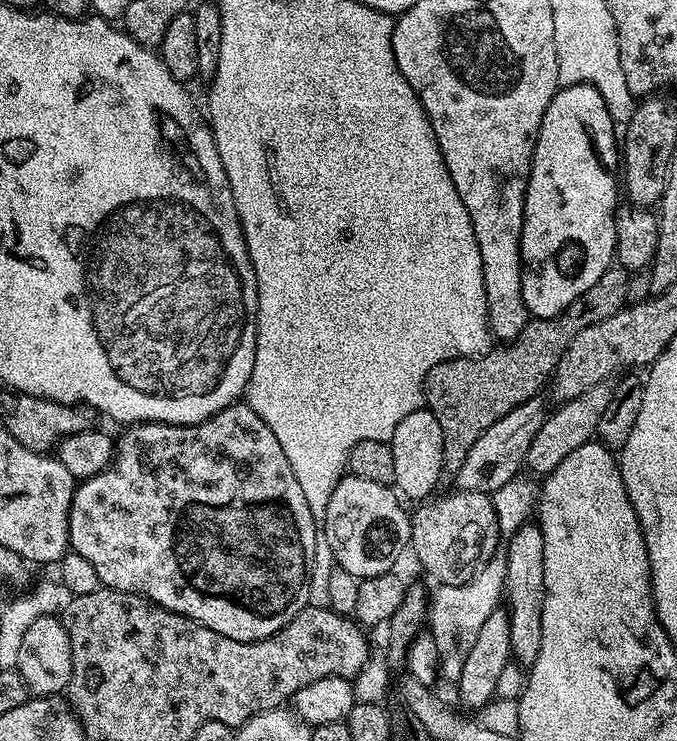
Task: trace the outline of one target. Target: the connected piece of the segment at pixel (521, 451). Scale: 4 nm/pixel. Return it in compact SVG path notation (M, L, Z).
M534 395L522 406L516 406L509 414L498 418L498 422L494 422L494 426L482 433L478 442L474 442L474 446L470 446L466 462L462 462L462 466L454 473L455 487L459 491L491 494L521 473L534 435L538 434L548 413L548 408L544 406L541 398L541 395Z

